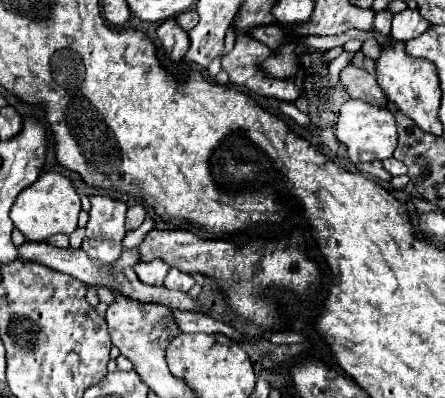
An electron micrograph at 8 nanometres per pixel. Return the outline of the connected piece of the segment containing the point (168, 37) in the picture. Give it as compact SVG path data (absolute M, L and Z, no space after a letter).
M170 18L170 20L166 20L166 22L162 22L158 26L158 38L162 42L162 48L164 48L166 56L172 62L182 60L182 56L190 48L190 36L188 36L188 32L182 30L174 18Z

